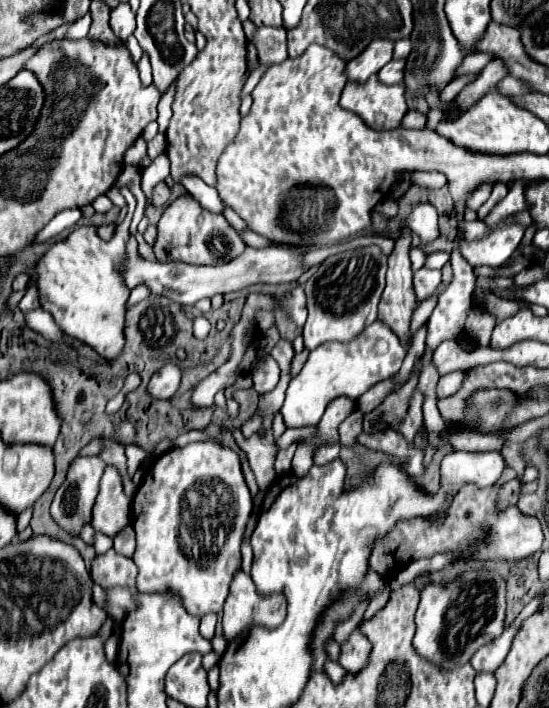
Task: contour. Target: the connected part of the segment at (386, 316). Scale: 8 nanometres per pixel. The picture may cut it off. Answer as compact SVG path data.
M408 226L402 228L402 234L394 240L394 250L388 256L388 274L386 274L386 288L382 292L382 300L378 306L378 320L386 320L386 324L390 324L390 328L394 328L394 332L398 334L398 338L402 340L402 344L406 348L410 348L412 344L412 334L410 334L410 320L414 310L418 308L418 300L416 300L416 292L414 292L414 284L412 284L412 262L410 262L410 242L412 242L412 230Z

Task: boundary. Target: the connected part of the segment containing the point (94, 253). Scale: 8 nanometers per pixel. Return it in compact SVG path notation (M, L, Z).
M127 187L121 188L120 192L126 200L128 212L112 240L102 240L98 236L98 226L80 226L68 238L52 244L34 266L42 308L54 316L54 322L66 334L94 346L94 350L108 360L116 360L126 344L124 316L130 290L122 280L120 266L126 262L126 242L137 204Z

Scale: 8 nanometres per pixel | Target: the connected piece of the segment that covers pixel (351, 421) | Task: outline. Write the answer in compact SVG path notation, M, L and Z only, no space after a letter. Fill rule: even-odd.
M354 410L354 412L340 424L338 432L340 432L340 444L342 444L342 446L346 446L346 448L358 446L358 436L364 432L362 420L364 420L362 412L360 412L360 410Z

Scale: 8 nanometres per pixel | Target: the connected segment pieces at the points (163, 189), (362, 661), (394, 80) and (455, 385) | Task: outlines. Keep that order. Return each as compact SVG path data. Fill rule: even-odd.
M166 182L156 184L156 186L154 186L154 196L152 196L154 206L164 206L164 204L168 202L168 198L170 198L170 188L168 188L168 184L166 184Z
M354 630L350 640L342 646L340 666L346 668L350 674L364 670L370 660L370 650L372 650L372 644L358 630Z
M390 60L380 72L378 72L378 80L382 84L400 84L402 82L402 68L404 68L404 60Z
M452 372L442 376L442 380L438 382L438 398L454 394L460 388L460 382L462 382L462 372Z

